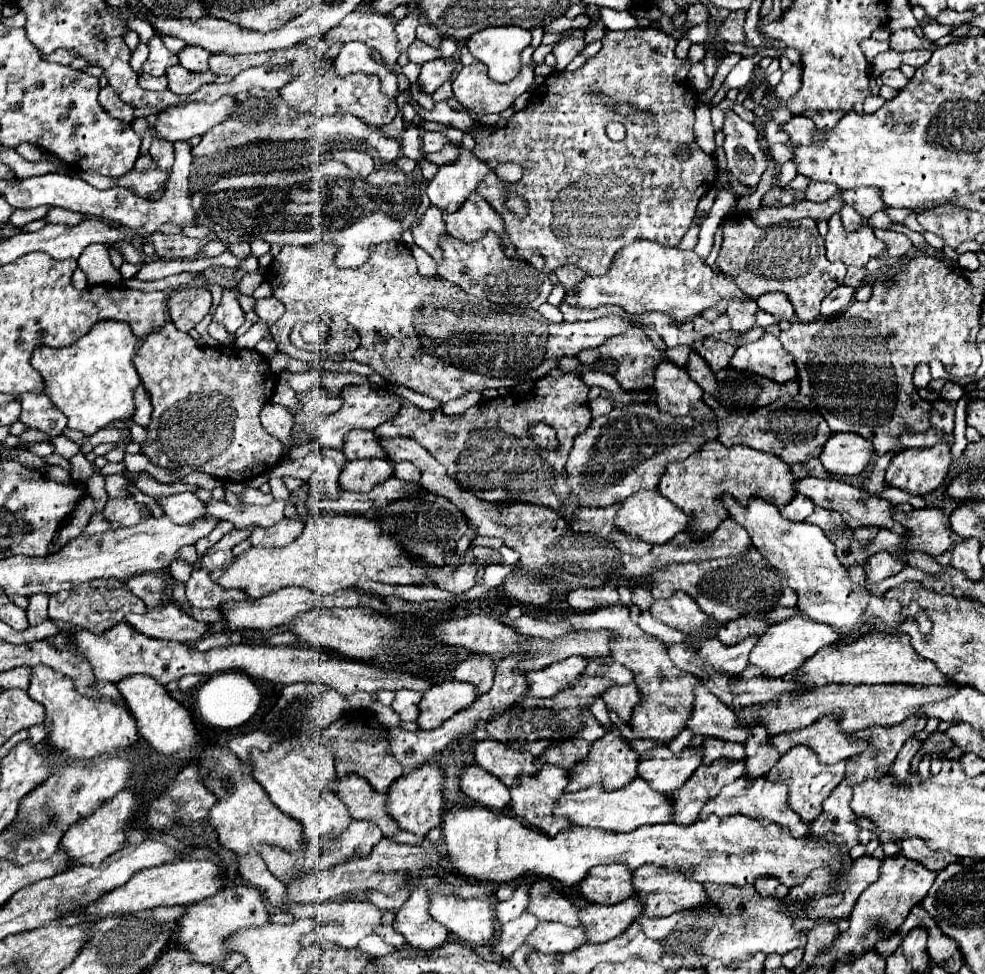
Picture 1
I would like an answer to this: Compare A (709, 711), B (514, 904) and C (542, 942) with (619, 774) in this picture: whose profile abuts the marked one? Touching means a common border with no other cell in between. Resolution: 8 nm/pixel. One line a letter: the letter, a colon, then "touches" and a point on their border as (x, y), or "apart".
A: apart
B: apart
C: apart

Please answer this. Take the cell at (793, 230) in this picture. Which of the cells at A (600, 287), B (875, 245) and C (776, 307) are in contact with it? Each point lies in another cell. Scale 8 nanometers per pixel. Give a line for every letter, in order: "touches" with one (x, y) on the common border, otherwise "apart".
A: touches (733, 280)
B: touches (828, 258)
C: touches (786, 297)

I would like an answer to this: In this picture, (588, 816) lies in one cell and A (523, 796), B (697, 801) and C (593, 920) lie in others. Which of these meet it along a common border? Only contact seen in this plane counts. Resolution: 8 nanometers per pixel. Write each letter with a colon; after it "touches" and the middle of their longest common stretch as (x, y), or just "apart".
A: touches (560, 816)
B: touches (672, 806)
C: apart

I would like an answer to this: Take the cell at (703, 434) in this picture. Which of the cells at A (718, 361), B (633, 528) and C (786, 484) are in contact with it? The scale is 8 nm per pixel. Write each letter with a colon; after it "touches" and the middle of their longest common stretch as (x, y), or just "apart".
A: apart
B: touches (637, 491)
C: touches (683, 459)

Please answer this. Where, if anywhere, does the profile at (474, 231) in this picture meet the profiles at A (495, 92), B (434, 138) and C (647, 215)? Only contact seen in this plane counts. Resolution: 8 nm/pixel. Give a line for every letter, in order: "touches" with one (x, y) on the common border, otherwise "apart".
A: apart
B: apart
C: touches (503, 222)

